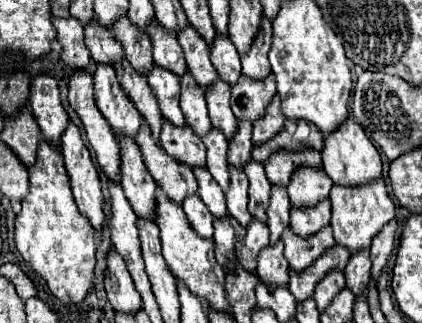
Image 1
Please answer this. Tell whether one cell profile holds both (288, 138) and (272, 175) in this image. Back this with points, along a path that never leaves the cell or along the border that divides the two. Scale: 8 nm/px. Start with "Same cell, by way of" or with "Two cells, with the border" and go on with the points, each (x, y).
Two cells, with the border (264, 164), (269, 155), (275, 151), (287, 150), (293, 152), (303, 150), (304, 148), (315, 148), (321, 152)

